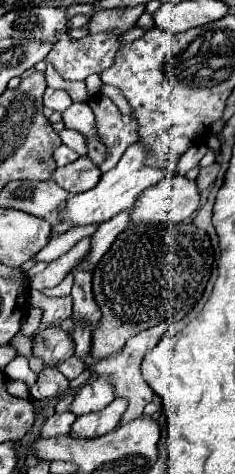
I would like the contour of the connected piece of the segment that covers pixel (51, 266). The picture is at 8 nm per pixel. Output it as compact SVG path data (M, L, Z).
M86 237L86 239L80 239L68 253L64 253L64 255L58 257L56 261L48 263L48 267L46 267L42 273L34 275L34 277L30 279L30 289L42 291L42 289L46 289L46 287L56 287L56 285L68 275L68 271L70 271L88 251L90 251L90 239L88 239L88 237Z

